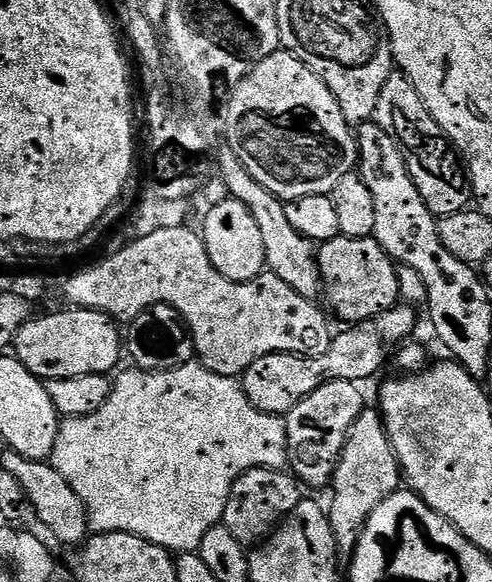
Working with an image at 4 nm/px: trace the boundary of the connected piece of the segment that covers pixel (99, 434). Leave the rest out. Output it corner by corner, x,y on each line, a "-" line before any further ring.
190,361
170,371
130,371
122,370
113,379
111,397
97,411
85,416
66,418
59,429
59,437
55,437
55,449
51,462
55,470
67,480
67,485
79,493
79,501
89,511
89,525
96,534
131,533
135,537
143,537
170,553
193,553
200,548
203,537
212,527
218,526
225,518
227,501
231,497
231,489
235,481
243,473
256,467
266,467
276,471
284,471
289,467
289,446
287,445
287,429
285,419
280,415
263,413
247,401
247,393
241,388
237,379
228,379
211,369
207,369
200,361

